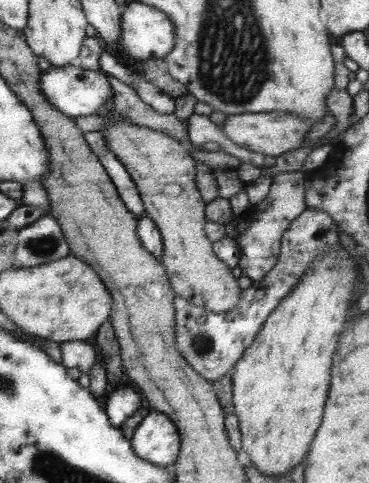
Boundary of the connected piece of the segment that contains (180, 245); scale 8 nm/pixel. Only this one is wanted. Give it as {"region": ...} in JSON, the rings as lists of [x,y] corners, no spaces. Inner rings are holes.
{"region":[[[114,117],[114,123],[104,127],[101,134],[106,140],[108,150],[126,168],[139,192],[145,214],[152,219],[161,235],[163,252],[160,263],[165,268],[174,296],[185,299],[190,305],[201,307],[205,311],[220,313],[233,310],[240,301],[242,290],[238,287],[237,279],[232,276],[231,270],[212,254],[210,240],[204,236],[204,202],[200,200],[194,186],[194,160],[188,156],[188,147],[180,146],[178,141],[164,136],[160,131],[154,132],[150,127],[122,121],[120,117]]]}

